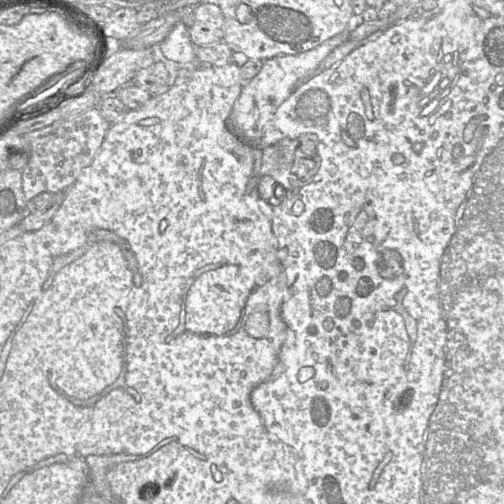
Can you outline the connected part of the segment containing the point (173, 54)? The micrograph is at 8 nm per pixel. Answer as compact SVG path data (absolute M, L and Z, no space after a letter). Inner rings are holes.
M179 21L157 47L160 54L175 62L179 68L198 68L200 62L195 53L195 46L189 35L189 28Z

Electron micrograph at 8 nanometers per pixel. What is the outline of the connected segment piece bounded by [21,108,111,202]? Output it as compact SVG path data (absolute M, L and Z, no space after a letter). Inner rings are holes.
M98 108L56 122L25 134L28 163L21 171L26 202L42 192L58 193L69 189L81 173L93 162L110 129Z

